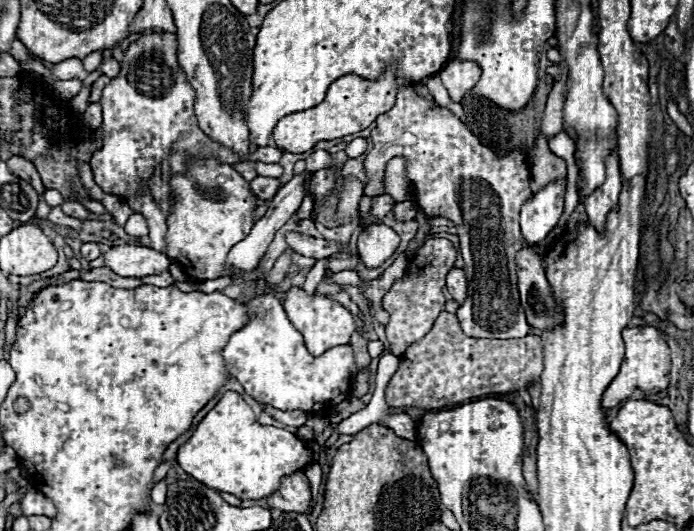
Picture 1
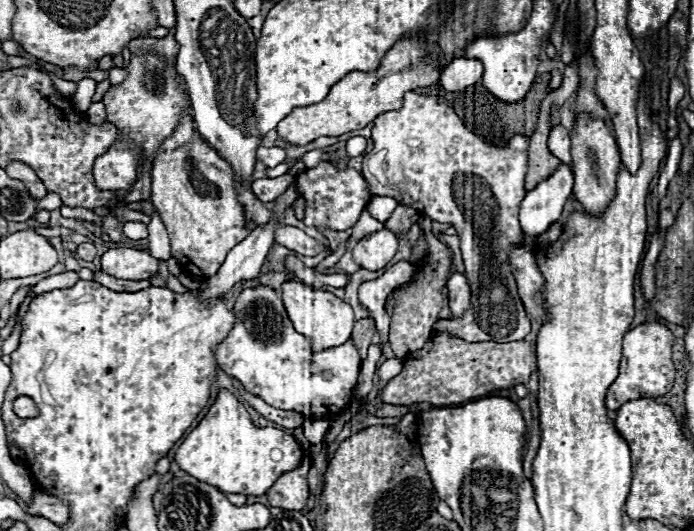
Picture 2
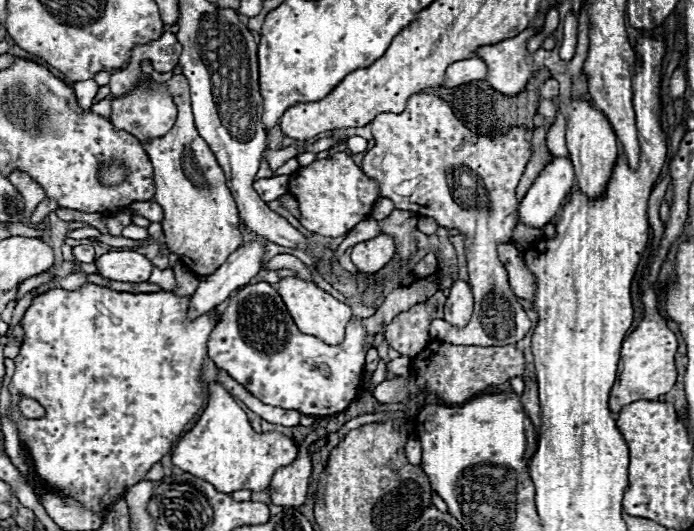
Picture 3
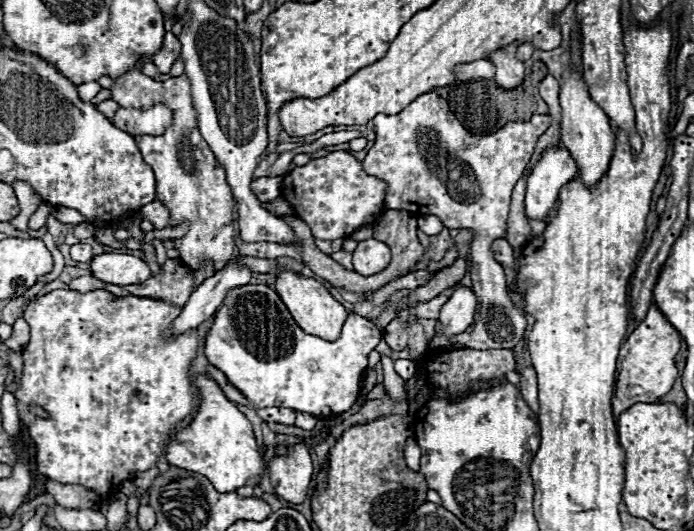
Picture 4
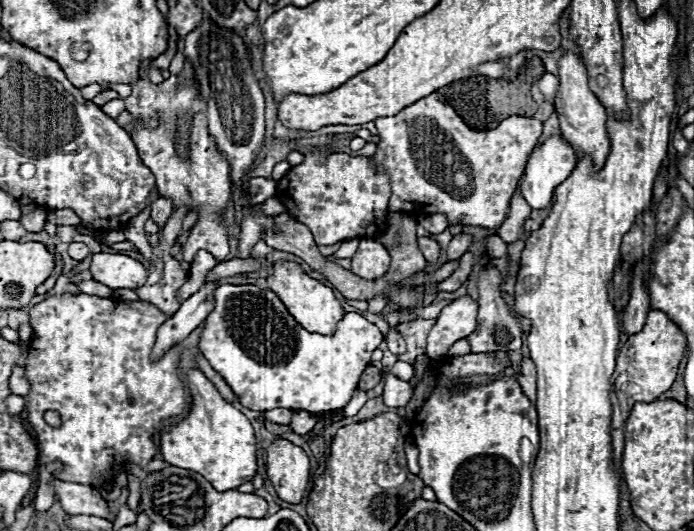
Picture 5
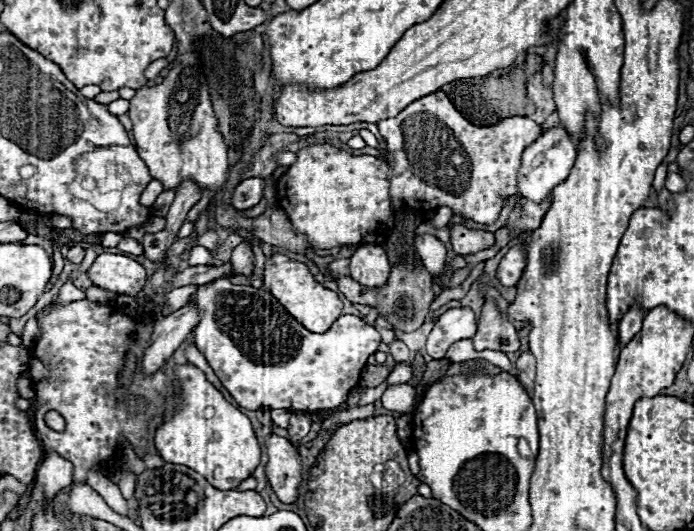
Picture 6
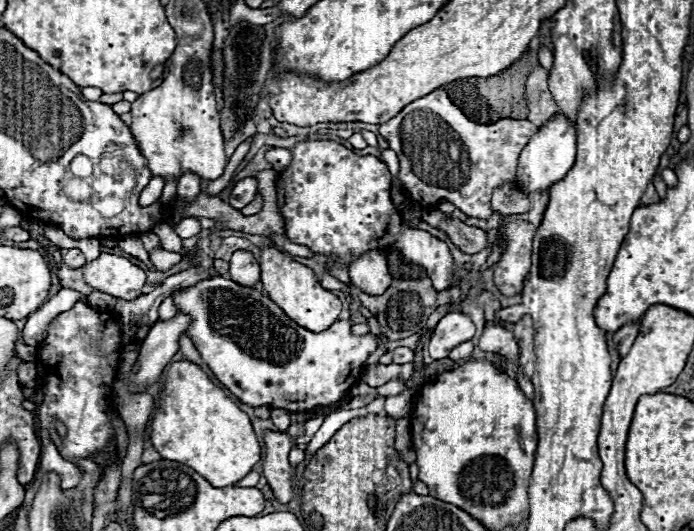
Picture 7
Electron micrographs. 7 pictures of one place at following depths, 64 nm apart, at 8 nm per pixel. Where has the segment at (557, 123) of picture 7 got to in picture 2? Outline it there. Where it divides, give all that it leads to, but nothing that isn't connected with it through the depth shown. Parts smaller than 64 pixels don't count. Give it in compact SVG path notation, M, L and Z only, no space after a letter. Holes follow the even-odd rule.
M560 164L548 180L538 182L520 204L520 226L524 234L540 236L562 214L564 202L572 194L574 176L566 164Z

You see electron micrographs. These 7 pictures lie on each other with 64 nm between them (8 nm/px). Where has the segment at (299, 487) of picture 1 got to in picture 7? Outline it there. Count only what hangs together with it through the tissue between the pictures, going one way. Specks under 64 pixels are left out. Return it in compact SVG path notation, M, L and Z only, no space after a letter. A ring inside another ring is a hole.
M264 430L264 444L266 444L266 458L262 462L262 474L268 480L268 486L274 492L274 498L280 504L288 504L292 498L292 476L294 468L288 462L288 452L292 450L294 442L288 432L272 432Z

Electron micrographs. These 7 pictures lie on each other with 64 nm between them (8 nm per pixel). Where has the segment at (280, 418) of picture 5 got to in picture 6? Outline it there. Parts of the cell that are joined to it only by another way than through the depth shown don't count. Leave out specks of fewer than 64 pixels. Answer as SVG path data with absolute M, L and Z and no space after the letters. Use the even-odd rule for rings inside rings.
M272 409L270 411L271 419L280 428L288 428L288 420L292 416L292 412L286 409Z

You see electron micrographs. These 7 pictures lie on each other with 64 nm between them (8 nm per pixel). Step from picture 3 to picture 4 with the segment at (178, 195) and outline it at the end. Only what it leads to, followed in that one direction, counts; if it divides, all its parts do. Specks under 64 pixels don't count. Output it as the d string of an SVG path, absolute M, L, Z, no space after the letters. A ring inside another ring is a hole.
M135 66L114 82L116 88L112 88L112 100L120 102L120 106L148 110L148 106L164 104L172 110L172 124L164 130L164 134L136 136L136 144L142 152L144 162L156 174L156 198L170 208L168 224L178 226L184 220L190 220L188 234L170 240L174 248L180 250L180 260L190 268L200 268L202 260L210 258L214 262L214 268L222 268L232 258L234 250L234 226L230 226L234 198L226 182L224 166L216 160L210 146L200 134L188 76L182 74L166 82L154 82Z

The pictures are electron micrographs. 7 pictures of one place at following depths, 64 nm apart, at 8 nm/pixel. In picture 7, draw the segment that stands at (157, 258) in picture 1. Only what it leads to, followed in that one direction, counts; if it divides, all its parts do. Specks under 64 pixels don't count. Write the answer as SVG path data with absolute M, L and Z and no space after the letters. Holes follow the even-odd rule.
M100 254L96 260L82 266L82 274L84 282L94 290L122 300L138 298L146 282L144 270L116 254Z

